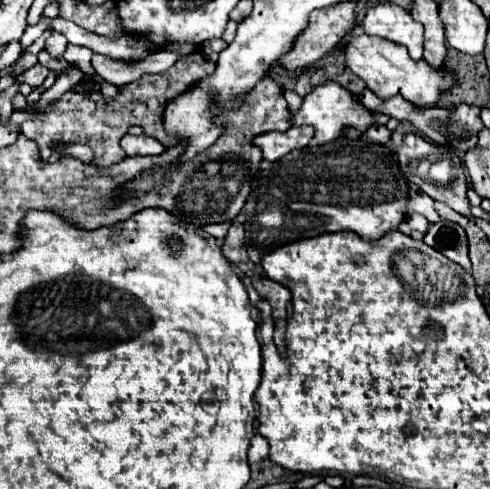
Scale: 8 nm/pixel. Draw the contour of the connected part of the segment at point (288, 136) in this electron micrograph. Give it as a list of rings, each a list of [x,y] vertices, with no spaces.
[[[311,126],[301,128],[289,128],[287,132],[265,132],[257,138],[253,138],[253,146],[263,150],[263,160],[275,162],[289,154],[295,148],[307,146],[311,142]]]

